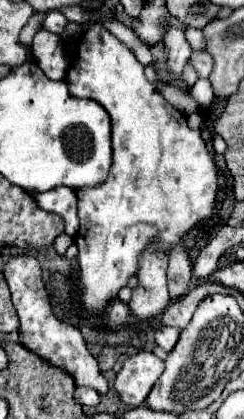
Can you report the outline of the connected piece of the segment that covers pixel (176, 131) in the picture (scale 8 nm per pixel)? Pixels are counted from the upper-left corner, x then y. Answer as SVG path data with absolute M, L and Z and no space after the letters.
M94 24L82 38L84 54L76 54L66 84L78 98L96 100L106 108L112 120L112 166L108 178L98 188L82 188L78 192L80 230L74 238L78 246L78 304L90 314L100 316L118 298L120 288L138 272L138 260L148 246L168 254L194 226L208 220L216 206L218 168L208 154L200 130L190 130L186 116L170 106L158 92L154 82L144 76L144 66L136 56L104 26Z

